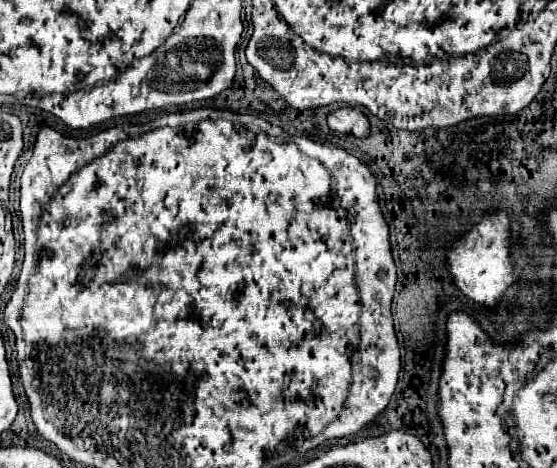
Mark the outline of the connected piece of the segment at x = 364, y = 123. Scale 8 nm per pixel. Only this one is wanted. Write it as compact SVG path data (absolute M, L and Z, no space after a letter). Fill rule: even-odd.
M338 108L328 114L328 126L340 134L352 134L356 138L366 138L370 134L370 122L360 108Z

